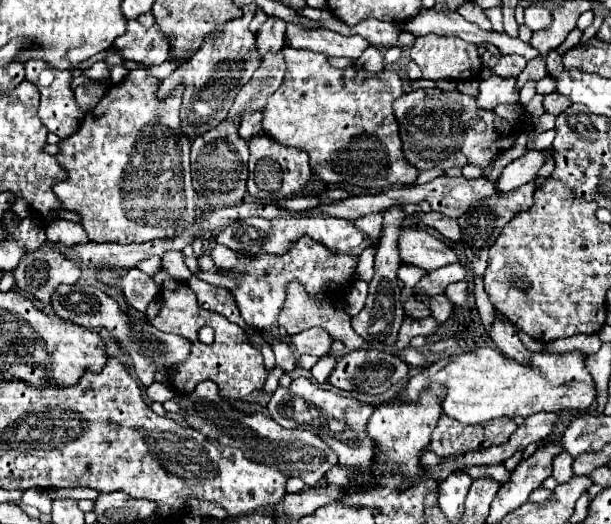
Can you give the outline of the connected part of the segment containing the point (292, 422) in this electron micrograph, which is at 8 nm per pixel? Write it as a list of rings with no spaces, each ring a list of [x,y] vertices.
[[[299,376],[291,382],[291,386],[283,388],[279,386],[269,404],[267,410],[271,418],[285,426],[285,428],[299,428],[299,430],[309,430],[323,438],[327,446],[335,450],[339,456],[339,464],[343,466],[355,466],[355,468],[367,468],[375,460],[375,448],[371,446],[373,442],[365,434],[365,424],[373,412],[369,404],[357,402],[355,398],[343,398],[331,390],[323,390],[317,384],[313,384],[309,378]]]

